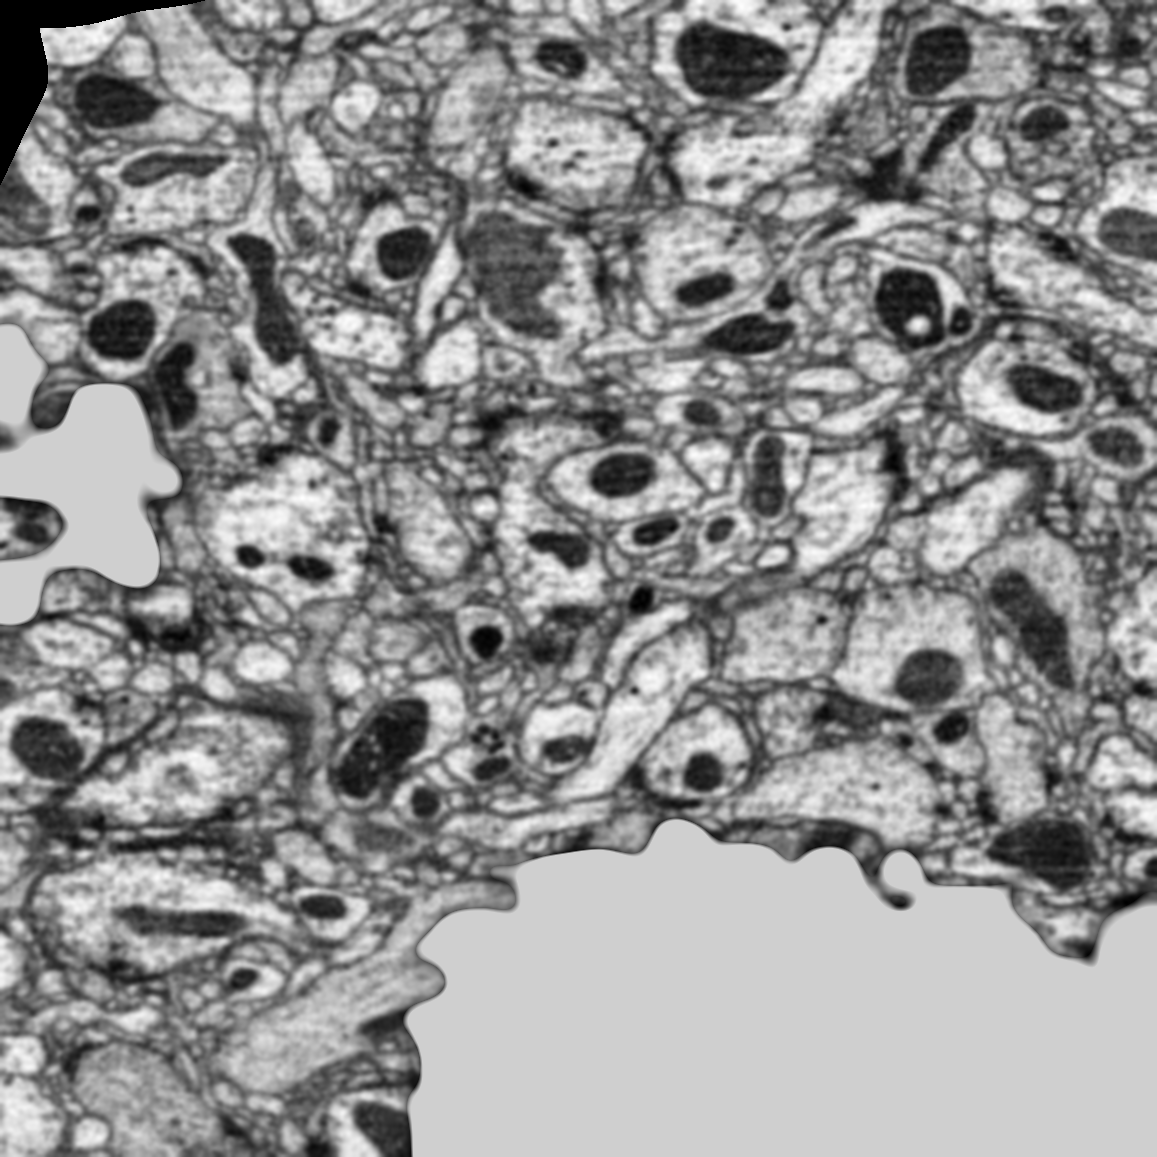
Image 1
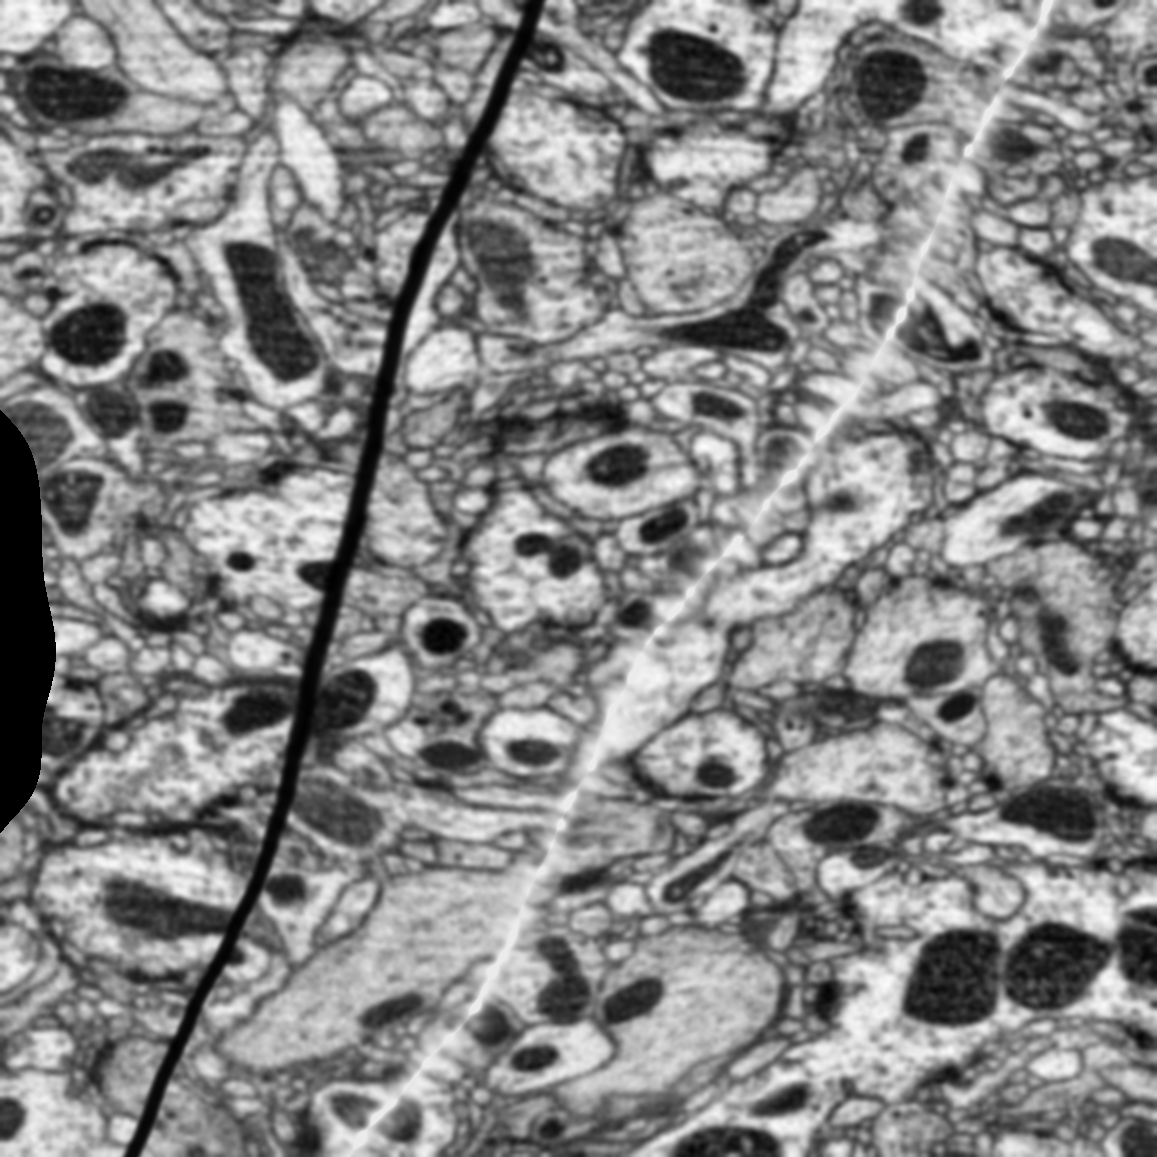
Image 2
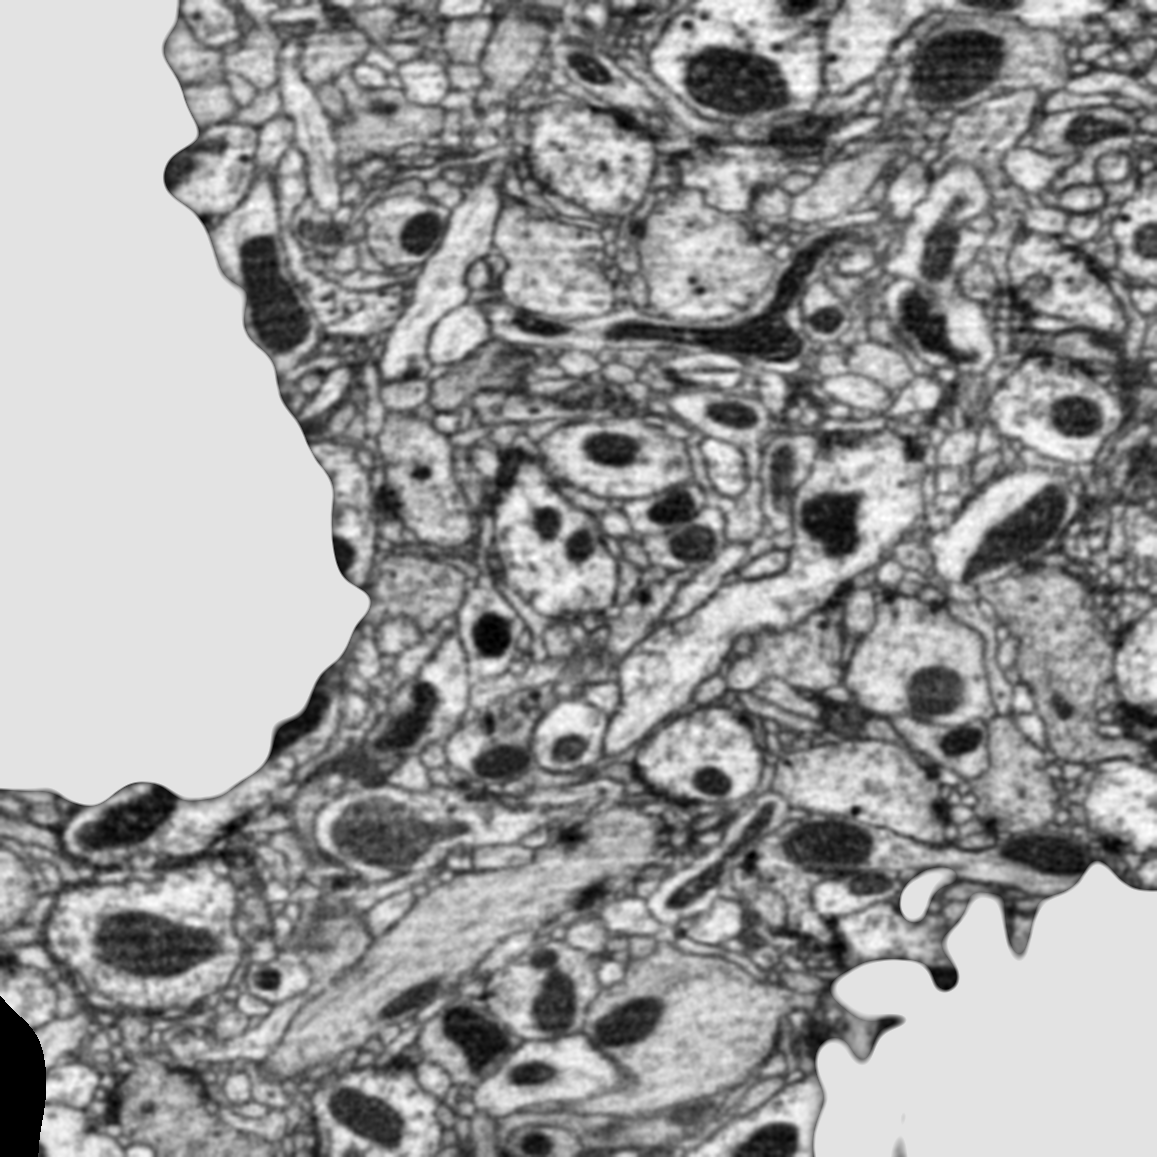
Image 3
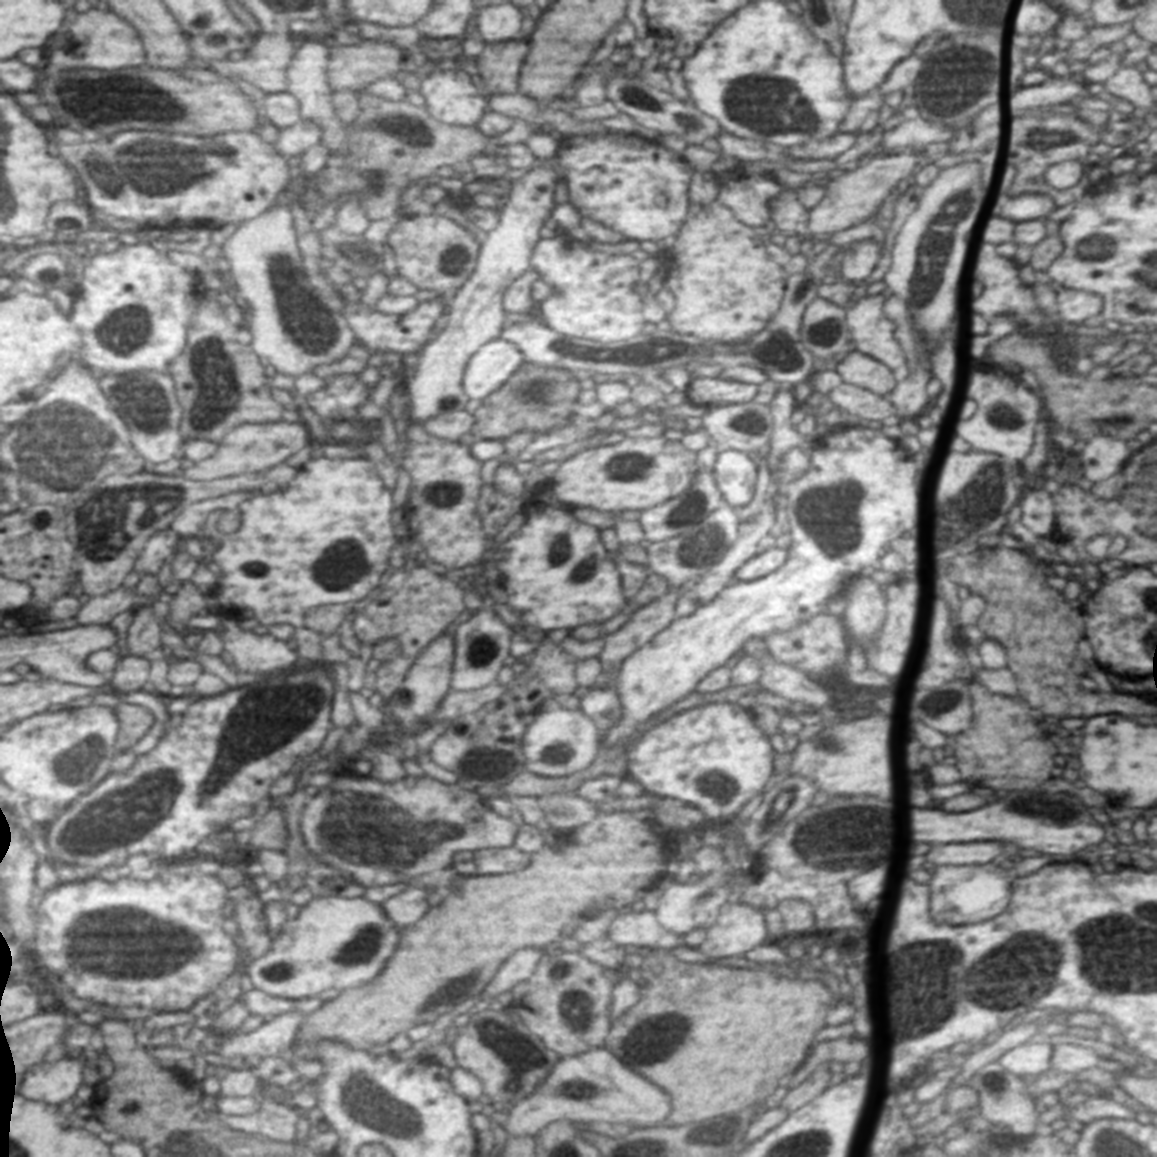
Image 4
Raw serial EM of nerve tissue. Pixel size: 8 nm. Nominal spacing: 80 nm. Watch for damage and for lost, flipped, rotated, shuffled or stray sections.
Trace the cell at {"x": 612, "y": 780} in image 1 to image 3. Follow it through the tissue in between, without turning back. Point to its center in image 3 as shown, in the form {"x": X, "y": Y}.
{"x": 861, "y": 497}

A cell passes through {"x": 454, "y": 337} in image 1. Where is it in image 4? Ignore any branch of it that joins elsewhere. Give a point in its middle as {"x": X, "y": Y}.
{"x": 495, "y": 363}

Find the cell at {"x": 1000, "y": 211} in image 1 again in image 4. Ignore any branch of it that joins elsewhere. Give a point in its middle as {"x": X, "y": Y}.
{"x": 997, "y": 231}

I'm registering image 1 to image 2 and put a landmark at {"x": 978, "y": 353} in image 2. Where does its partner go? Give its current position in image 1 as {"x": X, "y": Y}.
{"x": 968, "y": 334}

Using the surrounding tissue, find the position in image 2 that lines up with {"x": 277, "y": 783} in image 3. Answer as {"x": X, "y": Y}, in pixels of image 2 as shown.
{"x": 269, "y": 764}

